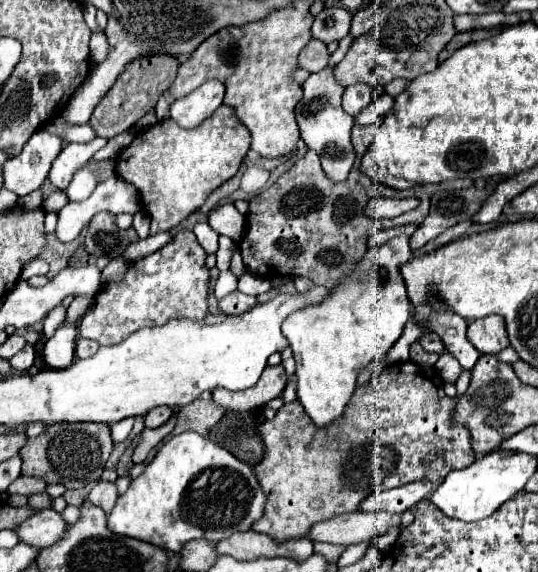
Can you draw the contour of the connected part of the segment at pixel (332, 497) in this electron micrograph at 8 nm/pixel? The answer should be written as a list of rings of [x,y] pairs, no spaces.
[[[389,366],[375,380],[359,386],[345,408],[345,414],[327,428],[315,428],[299,402],[285,404],[273,420],[263,422],[259,426],[259,436],[265,444],[265,456],[255,466],[255,474],[267,494],[267,504],[265,514],[251,528],[271,536],[275,542],[307,538],[317,522],[359,510],[359,504],[369,496],[369,492],[351,486],[397,488],[419,478],[435,478],[435,472],[439,486],[451,470],[469,466],[475,460],[475,452],[469,446],[469,430],[451,422],[455,398],[445,396],[435,374],[437,370],[431,366],[417,366],[417,370],[409,374],[401,374],[399,370],[395,374],[395,366]]]

